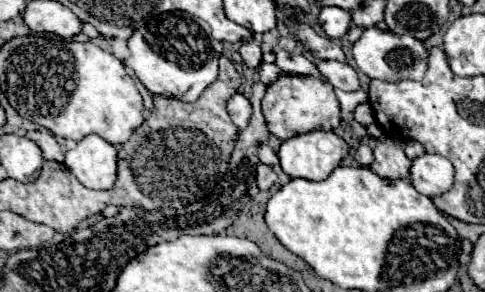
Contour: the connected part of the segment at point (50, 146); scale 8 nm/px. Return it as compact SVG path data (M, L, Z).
M40 127L40 129L36 129L36 131L28 131L28 133L26 133L26 137L28 137L28 139L32 139L32 141L42 149L44 159L58 161L58 163L62 163L62 161L64 161L64 149L58 145L56 137L54 137L48 129Z

